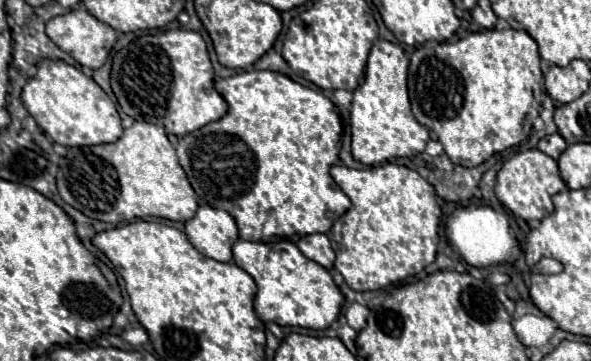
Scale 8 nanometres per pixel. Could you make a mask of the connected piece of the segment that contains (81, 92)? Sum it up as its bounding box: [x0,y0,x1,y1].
[21,58,123,146]

